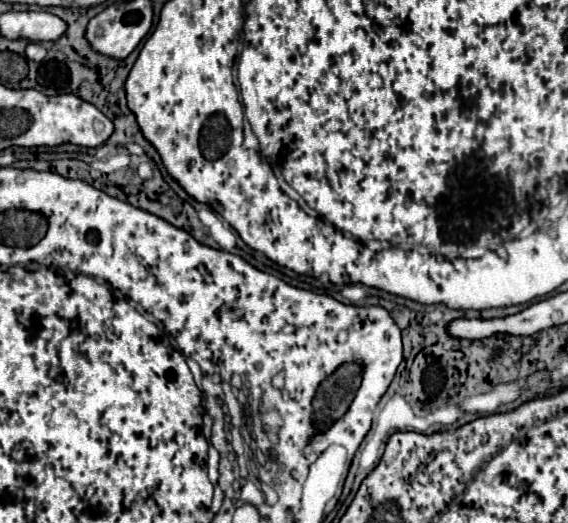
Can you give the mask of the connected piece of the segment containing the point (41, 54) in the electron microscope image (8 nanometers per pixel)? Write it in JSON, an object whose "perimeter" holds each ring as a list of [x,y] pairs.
{"perimeter":[[[31,42],[31,44],[25,49],[26,58],[29,58],[29,60],[35,60],[37,63],[43,62],[46,55],[47,50],[45,50],[41,44],[35,44],[35,42]]]}

